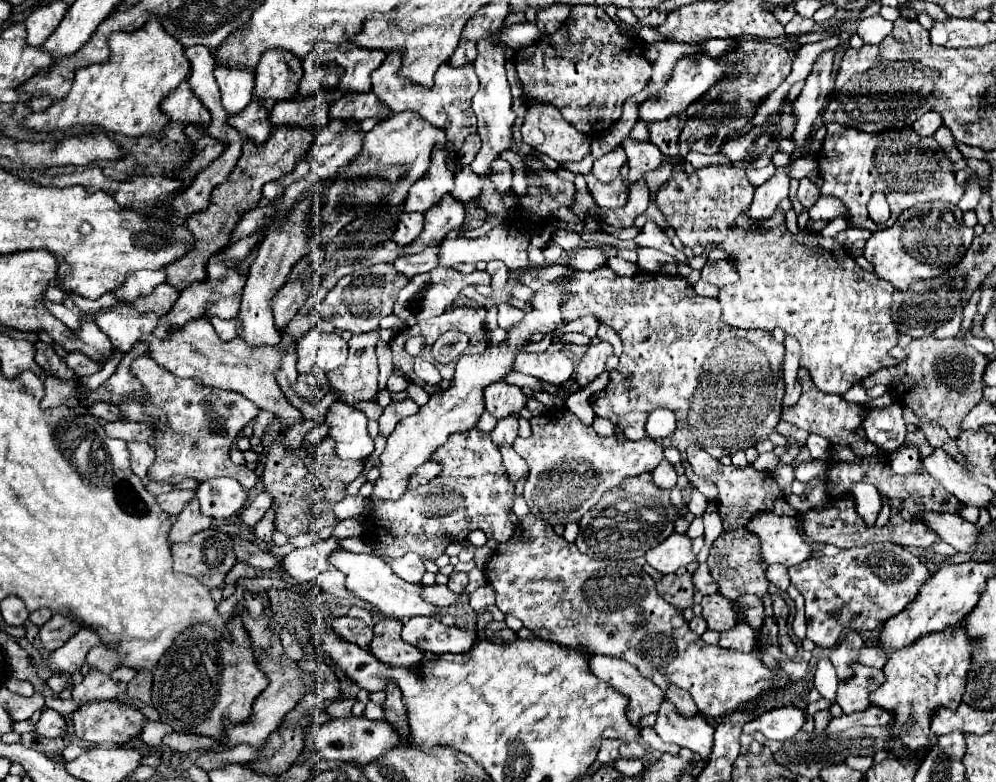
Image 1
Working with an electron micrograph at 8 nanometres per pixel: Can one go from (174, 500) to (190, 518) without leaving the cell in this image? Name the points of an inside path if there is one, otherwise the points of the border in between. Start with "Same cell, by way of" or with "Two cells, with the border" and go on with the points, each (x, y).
Two cells, with the border (178, 516), (179, 513), (181, 513), (181, 511), (186, 507), (186, 504), (190, 503), (190, 500), (194, 497), (195, 493)

